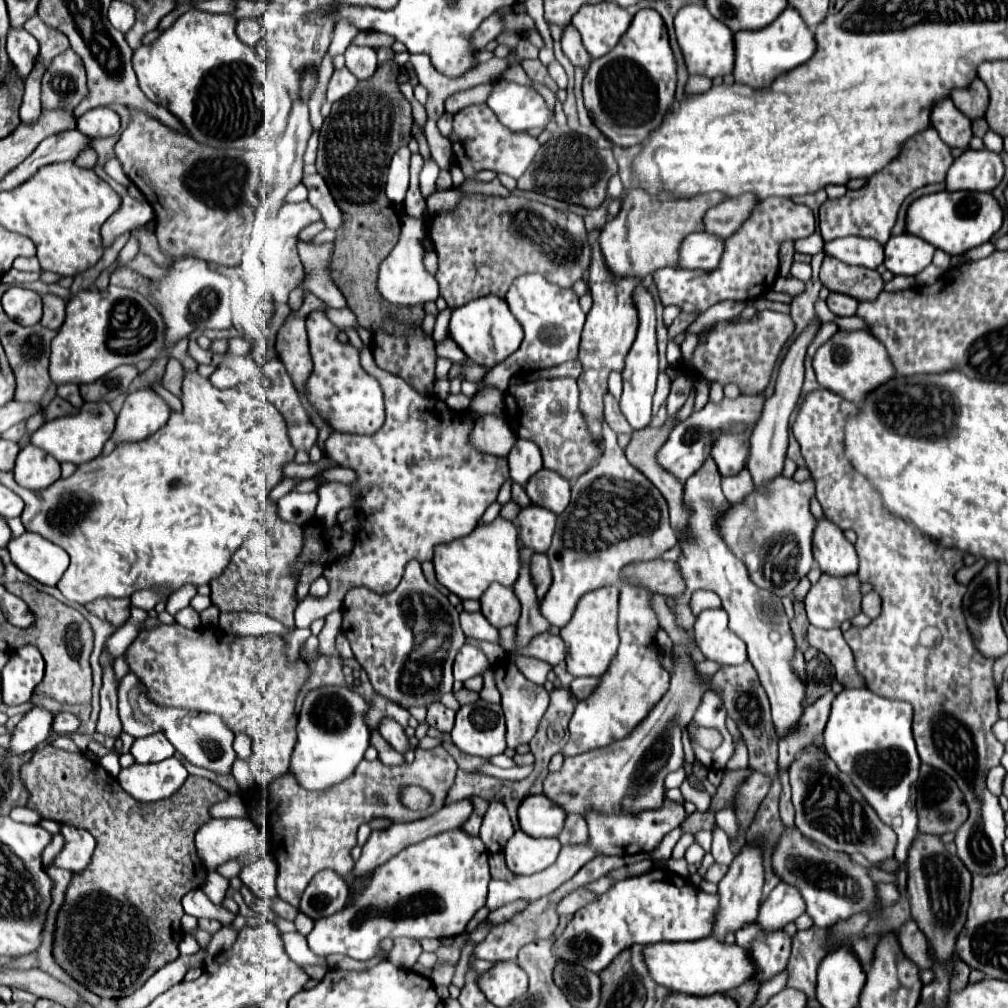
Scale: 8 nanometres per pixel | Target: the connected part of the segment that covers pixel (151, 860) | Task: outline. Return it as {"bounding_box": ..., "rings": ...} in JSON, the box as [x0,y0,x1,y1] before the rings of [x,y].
{"bounding_box":[22,744,230,998],"rings":[[[50,744],[34,752],[32,760],[22,768],[22,780],[30,792],[28,808],[40,812],[42,818],[72,824],[96,834],[92,862],[80,874],[74,874],[66,892],[66,902],[58,914],[54,938],[56,962],[74,980],[102,998],[130,996],[154,972],[176,960],[180,954],[178,942],[184,936],[180,930],[180,918],[184,916],[182,896],[200,888],[208,874],[196,854],[194,834],[210,820],[208,808],[220,800],[226,800],[230,794],[206,778],[188,776],[186,784],[168,800],[152,804],[136,802],[102,766],[96,766],[94,760],[88,760],[80,752],[58,750]]]}

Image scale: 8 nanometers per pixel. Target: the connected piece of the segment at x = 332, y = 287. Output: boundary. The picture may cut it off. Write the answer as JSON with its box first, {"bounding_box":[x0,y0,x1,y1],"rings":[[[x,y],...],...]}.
{"bounding_box":[288,240,344,311],"rings":[[[298,240],[297,247],[306,278],[289,294],[288,304],[291,310],[296,311],[302,305],[304,290],[322,298],[330,308],[344,308],[344,296],[340,296],[340,290],[336,288],[336,284],[332,284],[332,278],[328,276],[328,260],[332,260],[332,242],[312,246]]]}

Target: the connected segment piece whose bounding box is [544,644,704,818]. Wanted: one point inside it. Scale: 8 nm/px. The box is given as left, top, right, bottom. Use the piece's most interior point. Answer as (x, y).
(627, 776)

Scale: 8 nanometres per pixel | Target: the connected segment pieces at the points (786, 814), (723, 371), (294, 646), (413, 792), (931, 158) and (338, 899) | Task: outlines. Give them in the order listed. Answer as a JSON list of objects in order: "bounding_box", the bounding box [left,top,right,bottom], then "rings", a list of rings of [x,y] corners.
[{"bounding_box":[780,772,794,828],"rings":[[[788,772],[780,774],[782,782],[782,796],[780,796],[780,816],[786,828],[794,828],[794,808],[790,802],[790,784],[788,784]]]},{"bounding_box":[692,310,794,394],"rings":[[[764,310],[752,320],[742,322],[716,322],[706,344],[698,344],[692,364],[692,376],[704,374],[710,380],[720,380],[722,384],[734,382],[746,394],[760,394],[768,386],[770,372],[780,354],[784,342],[794,334],[794,322],[790,314]]]},{"bounding_box":[282,628,312,658],"rings":[[[304,628],[304,630],[294,630],[290,636],[282,636],[282,638],[288,642],[288,648],[290,648],[290,652],[288,652],[288,654],[290,654],[292,658],[296,658],[296,656],[298,656],[300,644],[302,644],[302,642],[306,642],[310,634],[312,634],[312,632],[310,632],[310,628]]]},{"bounding_box":[400,788,432,810],"rings":[[[406,788],[404,792],[400,792],[400,802],[402,804],[408,804],[408,808],[412,810],[424,810],[428,808],[432,796],[428,796],[428,792],[424,792],[424,788]]]},{"bounding_box":[820,128,952,244],"rings":[[[928,128],[912,140],[908,140],[900,152],[900,156],[890,162],[884,170],[878,174],[870,176],[868,184],[860,190],[848,190],[842,198],[828,198],[820,206],[820,232],[826,242],[842,236],[864,236],[864,238],[874,238],[880,244],[886,244],[890,238],[890,230],[896,222],[896,214],[900,204],[908,194],[914,190],[932,184],[932,182],[944,182],[944,176],[952,164],[952,154],[950,148],[940,140],[938,132],[934,128]]]},{"bounding_box":[300,870,350,920],"rings":[[[320,870],[302,894],[300,910],[312,920],[340,912],[348,904],[350,888],[346,878],[334,870]]]}]

